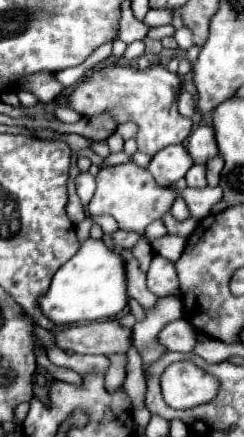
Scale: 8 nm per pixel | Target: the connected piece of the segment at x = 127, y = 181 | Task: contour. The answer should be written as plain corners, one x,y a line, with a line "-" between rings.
120,164
112,168
104,168
96,176
96,192
87,206
91,217
110,214
116,218
120,230
136,230
144,232
144,228
158,220
166,210
170,210
176,194
166,188
158,188
148,170
138,168
136,164

